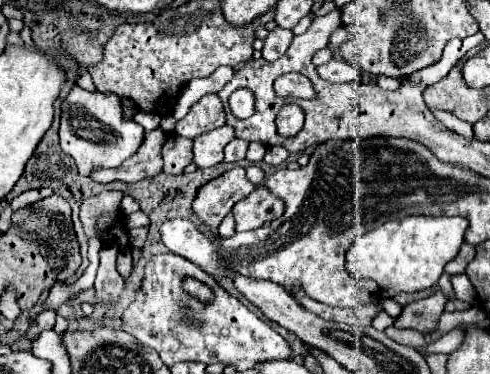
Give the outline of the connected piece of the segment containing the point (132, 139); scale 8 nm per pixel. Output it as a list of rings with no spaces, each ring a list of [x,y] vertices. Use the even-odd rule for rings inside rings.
[[[76,86],[66,102],[62,104],[62,120],[60,120],[60,148],[64,154],[76,160],[78,172],[82,176],[90,176],[104,168],[118,168],[124,160],[132,158],[144,142],[144,128],[136,124],[132,118],[124,118],[120,98],[116,94],[102,96],[102,98],[116,98],[118,106],[102,110],[98,108],[98,92],[88,92]],[[108,112],[108,116],[104,116]]]

